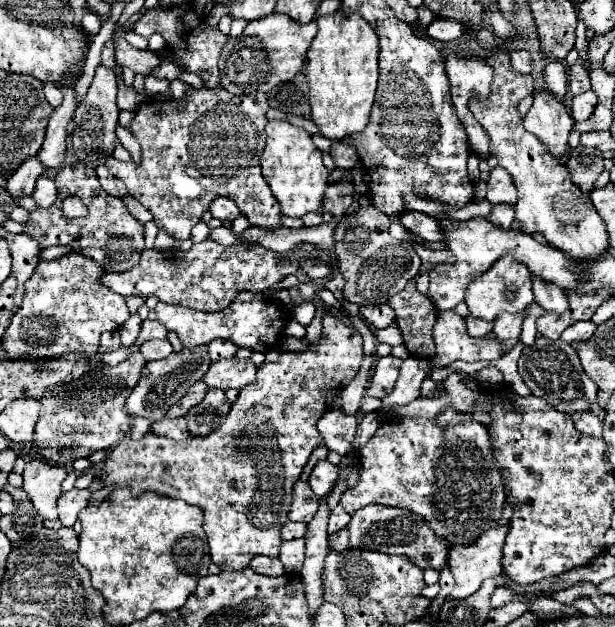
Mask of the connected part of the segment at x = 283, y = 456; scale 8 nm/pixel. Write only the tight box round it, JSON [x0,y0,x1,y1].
[103,311,363,571]

